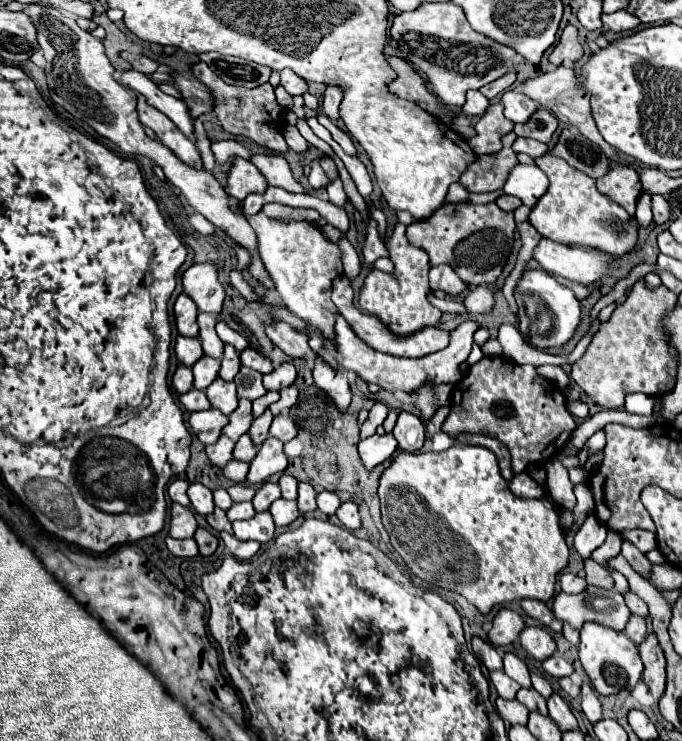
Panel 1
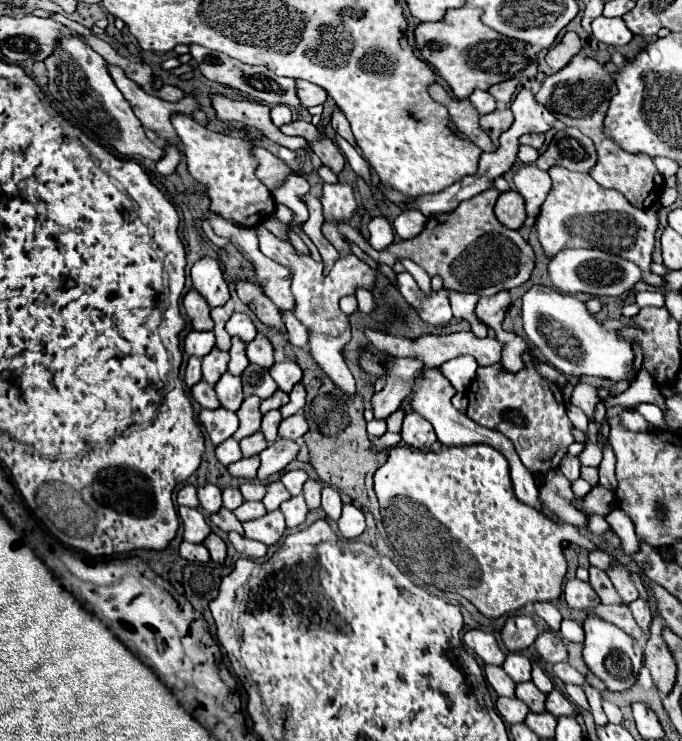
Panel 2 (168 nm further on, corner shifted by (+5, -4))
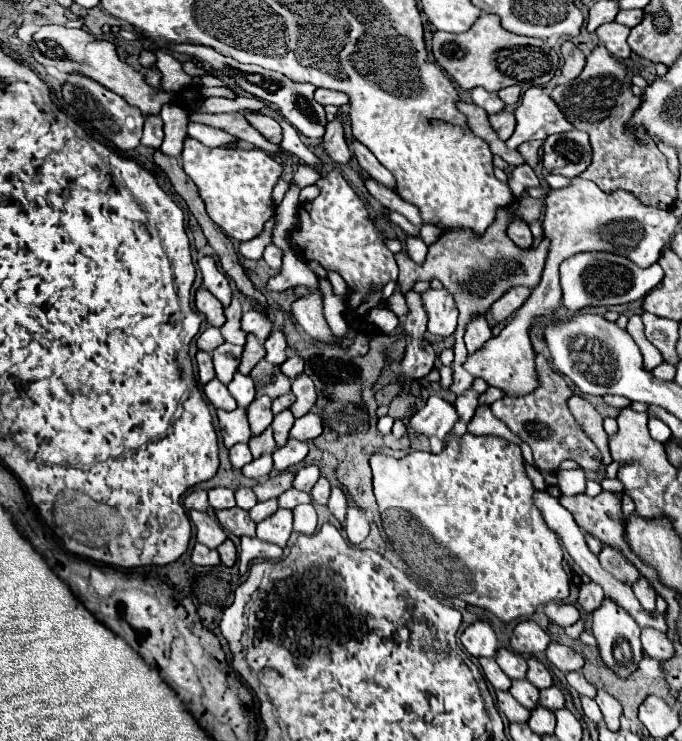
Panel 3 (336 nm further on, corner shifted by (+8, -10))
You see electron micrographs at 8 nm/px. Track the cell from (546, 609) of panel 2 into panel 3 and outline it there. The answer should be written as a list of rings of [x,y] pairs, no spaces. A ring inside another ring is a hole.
[[[550,602],[544,606],[544,614],[560,628],[572,626],[580,618],[578,608],[574,604],[568,604],[568,602]]]

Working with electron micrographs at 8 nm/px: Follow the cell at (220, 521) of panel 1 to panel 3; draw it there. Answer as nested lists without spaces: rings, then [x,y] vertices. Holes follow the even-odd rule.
[[[228,508],[218,510],[216,520],[222,524],[222,528],[234,536],[254,536],[254,522],[248,520],[248,512],[240,508]]]

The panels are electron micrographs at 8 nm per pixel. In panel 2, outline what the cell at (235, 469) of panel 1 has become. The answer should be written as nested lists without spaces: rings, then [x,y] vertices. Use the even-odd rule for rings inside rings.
[[[251,456],[251,458],[243,458],[239,462],[233,462],[229,466],[229,472],[233,476],[245,478],[245,480],[255,480],[257,478],[257,468],[259,468],[259,456]]]

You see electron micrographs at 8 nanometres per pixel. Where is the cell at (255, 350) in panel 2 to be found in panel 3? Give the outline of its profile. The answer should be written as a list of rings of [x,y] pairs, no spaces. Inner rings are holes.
[[[274,330],[270,332],[268,340],[264,342],[264,348],[266,348],[266,360],[270,364],[282,364],[286,360],[286,338],[280,330]]]

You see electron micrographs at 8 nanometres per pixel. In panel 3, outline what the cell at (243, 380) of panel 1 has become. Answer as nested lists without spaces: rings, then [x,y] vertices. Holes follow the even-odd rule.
[[[260,360],[254,368],[252,368],[252,380],[256,384],[256,394],[266,394],[270,398],[278,398],[286,392],[290,392],[290,384],[292,380],[286,378],[280,372],[280,366],[270,364],[266,360]]]

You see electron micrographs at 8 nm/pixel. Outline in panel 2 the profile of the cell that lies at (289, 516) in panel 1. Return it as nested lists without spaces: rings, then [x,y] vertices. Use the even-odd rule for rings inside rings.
[[[299,494],[299,496],[293,496],[291,500],[283,502],[281,506],[285,518],[287,518],[287,528],[297,528],[305,522],[307,518],[307,504],[305,504],[305,498]]]

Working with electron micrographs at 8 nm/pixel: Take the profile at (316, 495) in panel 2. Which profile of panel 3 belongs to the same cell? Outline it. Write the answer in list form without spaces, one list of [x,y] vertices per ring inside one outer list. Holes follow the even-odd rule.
[[[320,478],[320,480],[314,484],[310,496],[312,496],[312,502],[314,502],[314,504],[326,504],[326,502],[328,502],[328,496],[330,496],[330,482],[328,482],[326,478]]]

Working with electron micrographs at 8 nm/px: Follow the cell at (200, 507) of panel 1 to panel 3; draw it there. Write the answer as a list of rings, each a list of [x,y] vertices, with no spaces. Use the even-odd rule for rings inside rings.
[[[212,488],[212,490],[208,490],[208,502],[210,502],[210,508],[214,508],[214,510],[232,508],[232,506],[236,506],[234,490],[230,490],[230,488]]]

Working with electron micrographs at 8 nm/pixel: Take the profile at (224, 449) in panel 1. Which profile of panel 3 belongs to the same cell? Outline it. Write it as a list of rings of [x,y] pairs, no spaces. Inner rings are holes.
[[[234,444],[234,446],[230,448],[228,458],[230,458],[232,468],[242,468],[244,464],[248,464],[248,462],[252,460],[252,454],[250,454],[250,450],[248,450],[248,444]]]

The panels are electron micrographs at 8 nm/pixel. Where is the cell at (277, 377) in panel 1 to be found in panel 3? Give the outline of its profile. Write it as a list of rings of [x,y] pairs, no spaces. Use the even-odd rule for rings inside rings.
[[[292,356],[284,364],[280,364],[280,368],[286,376],[292,376],[292,380],[294,380],[296,376],[300,376],[304,372],[304,360],[298,358],[298,356]]]

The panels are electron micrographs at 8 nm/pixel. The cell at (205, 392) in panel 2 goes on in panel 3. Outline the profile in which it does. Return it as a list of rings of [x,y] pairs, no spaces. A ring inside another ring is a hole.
[[[216,378],[210,380],[208,384],[202,386],[202,392],[204,396],[208,398],[208,402],[218,408],[218,410],[234,410],[236,408],[236,402],[234,398],[230,396],[230,392],[226,390],[226,386],[222,382],[218,382]]]

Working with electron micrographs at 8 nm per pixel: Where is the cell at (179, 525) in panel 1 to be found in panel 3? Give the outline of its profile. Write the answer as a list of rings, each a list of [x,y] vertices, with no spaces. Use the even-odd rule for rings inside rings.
[[[190,510],[188,516],[192,526],[196,528],[196,542],[208,548],[218,548],[226,540],[226,532],[220,528],[216,518],[210,518],[206,512],[198,512],[198,510]]]

